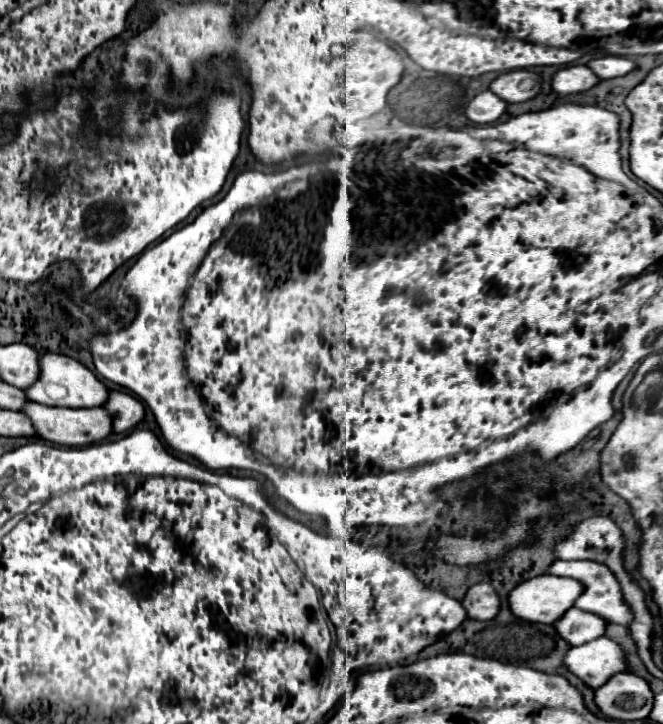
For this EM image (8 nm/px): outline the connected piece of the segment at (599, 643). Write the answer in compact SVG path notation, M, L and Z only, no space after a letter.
M602 636L582 646L572 646L564 656L564 666L588 688L600 688L612 674L624 672L622 648Z

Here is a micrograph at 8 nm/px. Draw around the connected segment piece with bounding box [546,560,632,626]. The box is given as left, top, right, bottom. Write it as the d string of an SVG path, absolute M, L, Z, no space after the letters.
M554 560L548 570L548 574L556 574L556 576L568 576L568 578L574 578L578 580L584 590L582 594L576 598L574 606L584 610L584 612L590 612L590 614L596 614L600 618L604 618L606 622L614 622L614 624L622 624L626 626L630 620L632 620L632 612L628 610L626 602L624 602L624 596L622 596L622 590L618 586L618 580L614 578L614 574L610 572L608 566L600 564L600 562L592 562L592 560Z

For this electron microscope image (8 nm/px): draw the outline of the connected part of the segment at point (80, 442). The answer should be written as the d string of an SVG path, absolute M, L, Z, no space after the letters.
M28 402L20 412L32 420L34 432L40 438L62 446L86 446L104 440L112 432L110 418L108 414L104 414L102 408L52 408L52 406Z

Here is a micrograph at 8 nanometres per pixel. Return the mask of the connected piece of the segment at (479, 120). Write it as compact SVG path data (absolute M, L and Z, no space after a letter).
M480 92L476 94L468 106L466 106L466 118L472 120L474 124L490 124L490 122L496 122L504 110L508 108L508 104L500 98L496 98L492 92Z

